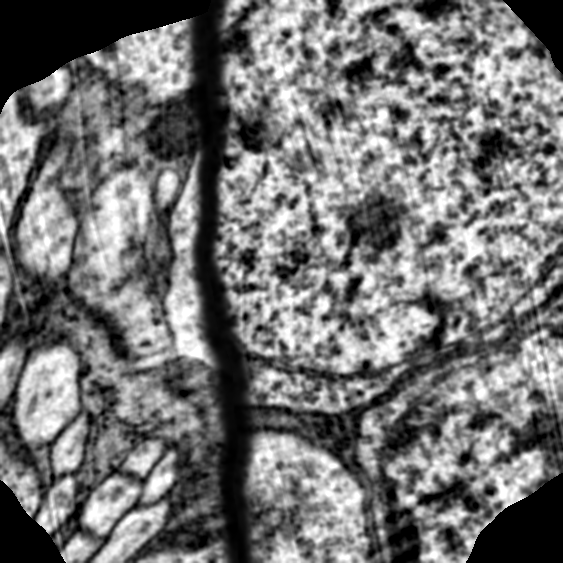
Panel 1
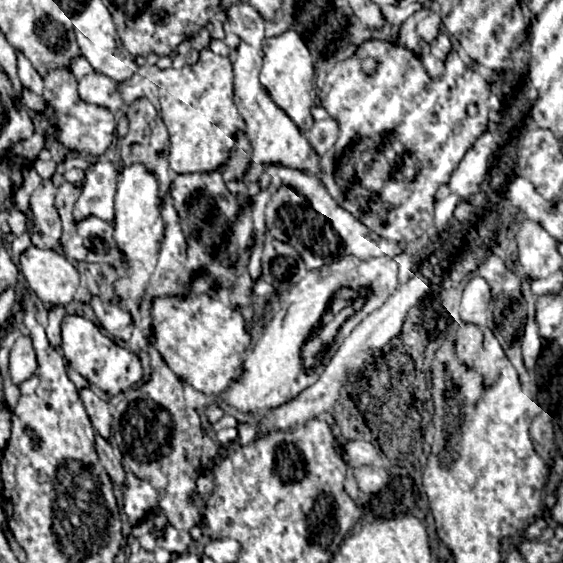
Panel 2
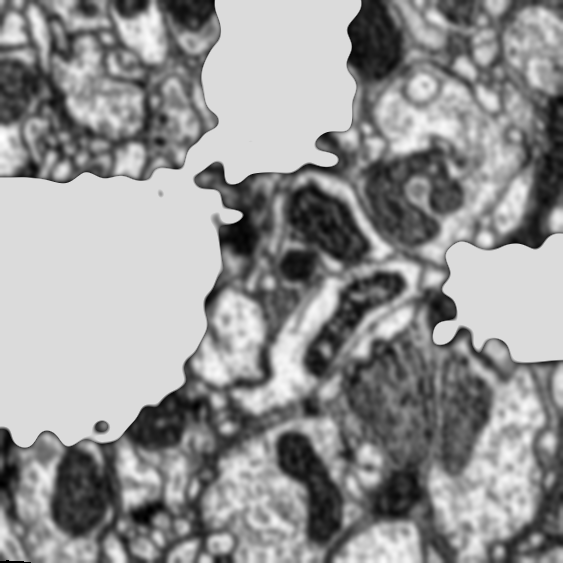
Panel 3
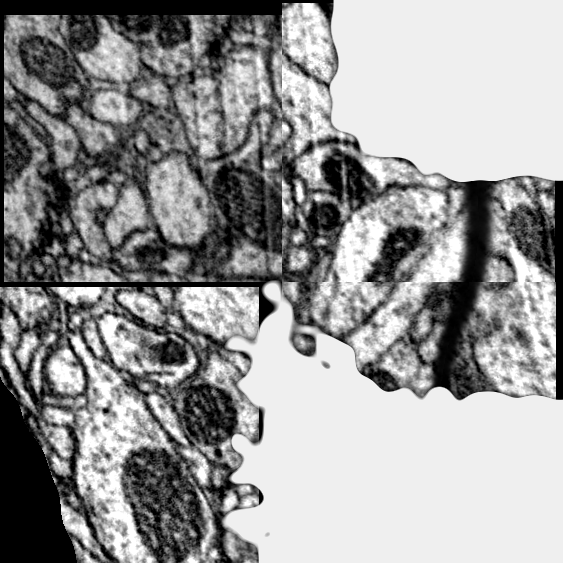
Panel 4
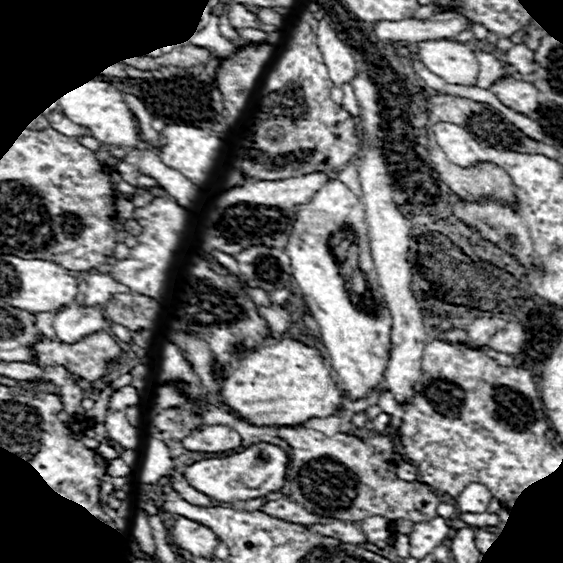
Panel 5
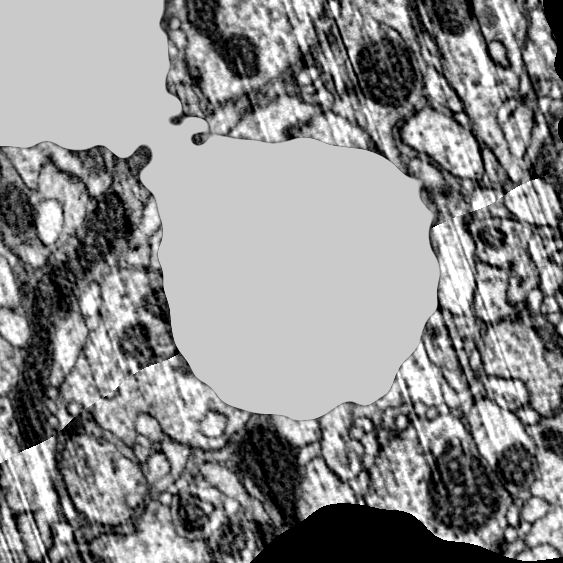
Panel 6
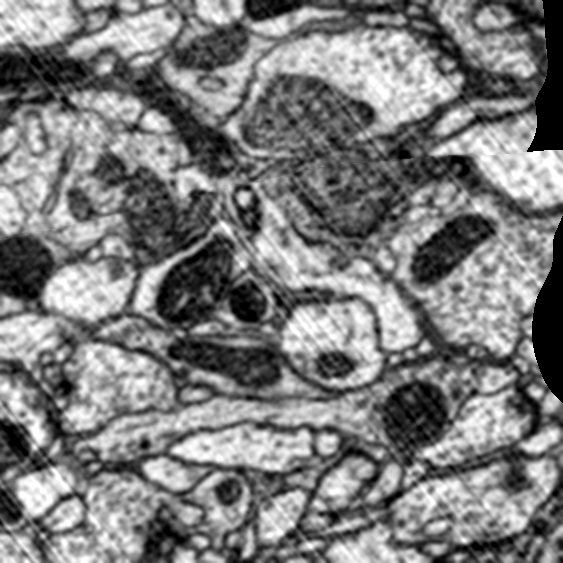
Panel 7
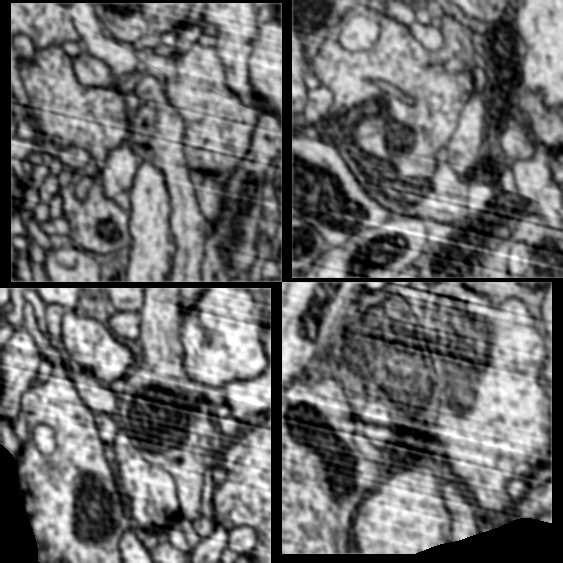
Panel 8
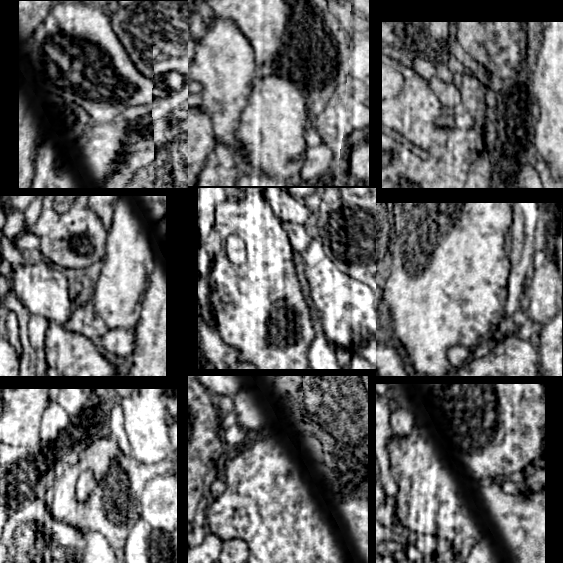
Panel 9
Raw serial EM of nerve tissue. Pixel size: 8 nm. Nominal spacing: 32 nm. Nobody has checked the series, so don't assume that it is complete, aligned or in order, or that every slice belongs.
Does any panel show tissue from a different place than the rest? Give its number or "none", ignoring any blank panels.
1

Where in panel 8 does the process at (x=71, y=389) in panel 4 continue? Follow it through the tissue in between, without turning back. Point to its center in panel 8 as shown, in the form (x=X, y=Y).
(x=19, y=360)

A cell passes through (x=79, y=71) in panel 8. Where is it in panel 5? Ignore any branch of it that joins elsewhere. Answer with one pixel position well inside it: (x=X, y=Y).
(x=75, y=322)

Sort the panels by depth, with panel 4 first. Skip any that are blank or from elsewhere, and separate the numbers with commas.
4, 5, 2, 6, 3, 8, 9, 7

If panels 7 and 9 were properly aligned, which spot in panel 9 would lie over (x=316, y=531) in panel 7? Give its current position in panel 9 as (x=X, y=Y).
(x=26, y=330)

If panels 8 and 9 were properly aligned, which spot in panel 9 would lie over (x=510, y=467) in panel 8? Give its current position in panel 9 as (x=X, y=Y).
(x=456, y=334)

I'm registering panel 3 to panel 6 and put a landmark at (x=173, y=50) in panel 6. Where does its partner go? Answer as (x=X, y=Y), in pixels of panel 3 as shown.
(x=360, y=473)

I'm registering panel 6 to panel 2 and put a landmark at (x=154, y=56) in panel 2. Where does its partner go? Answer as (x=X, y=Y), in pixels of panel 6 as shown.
(x=429, y=413)

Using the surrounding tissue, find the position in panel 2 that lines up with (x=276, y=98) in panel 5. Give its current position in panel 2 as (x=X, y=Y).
(x=401, y=143)

